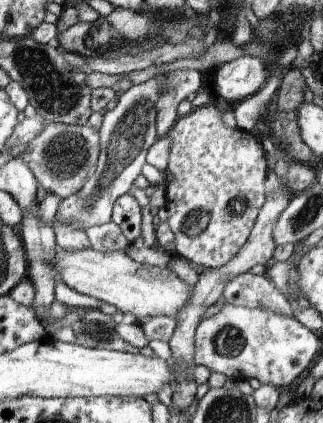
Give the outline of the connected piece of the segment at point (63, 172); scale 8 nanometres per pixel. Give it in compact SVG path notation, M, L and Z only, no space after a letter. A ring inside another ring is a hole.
M47 123L44 131L29 143L29 150L26 153L17 155L17 158L23 160L34 173L37 184L41 184L47 192L66 199L77 194L96 173L98 158L101 154L101 141L99 140L99 130L87 126L73 126L63 123Z

